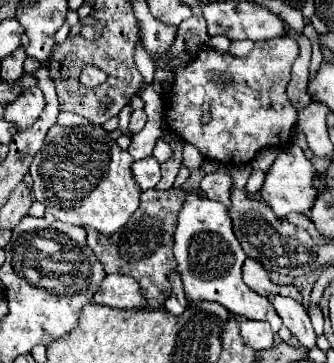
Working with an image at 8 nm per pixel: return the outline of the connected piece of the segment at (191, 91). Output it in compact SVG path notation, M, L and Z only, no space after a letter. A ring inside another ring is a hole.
M290 36L272 38L268 42L256 42L254 50L246 58L204 48L196 56L196 60L184 68L174 68L170 62L172 58L168 54L166 56L168 66L174 72L174 84L168 90L168 104L166 104L168 128L174 130L180 138L194 144L204 158L222 162L226 166L246 164L256 156L258 150L264 150L264 148L284 148L284 144L292 142L292 128L298 120L298 112L294 110L294 106L286 96L286 86L290 82L290 70L296 56L298 56L298 44ZM204 110L212 112L210 124L200 122L200 116Z

